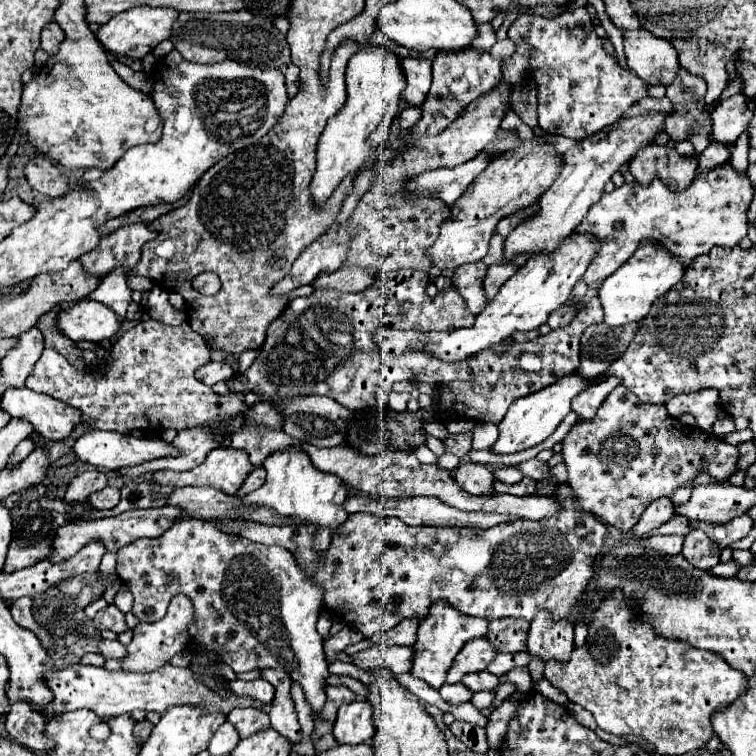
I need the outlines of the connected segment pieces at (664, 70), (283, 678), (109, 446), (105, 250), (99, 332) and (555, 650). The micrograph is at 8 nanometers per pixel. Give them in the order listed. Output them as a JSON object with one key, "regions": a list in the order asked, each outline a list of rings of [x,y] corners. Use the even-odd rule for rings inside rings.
{"regions":[[[[647,30],[623,32],[627,66],[647,84],[671,84],[677,74],[677,52],[667,40],[653,36]]],[[[263,670],[261,678],[271,682],[275,688],[275,698],[271,704],[269,720],[277,732],[281,732],[291,742],[299,740],[299,722],[295,712],[295,702],[291,698],[291,678],[281,670]]],[[[87,430],[83,436],[79,436],[73,444],[73,454],[77,460],[109,468],[109,470],[119,470],[123,466],[137,466],[147,460],[163,458],[163,456],[177,456],[177,450],[163,442],[161,438],[135,438],[131,434],[119,434],[119,432],[103,432],[103,430]]],[[[131,222],[103,236],[101,244],[79,260],[85,272],[93,276],[107,276],[107,272],[117,266],[127,266],[131,270],[139,262],[143,244],[155,240],[155,236],[157,232],[151,230],[147,222]]],[[[83,298],[67,312],[59,312],[57,326],[73,342],[77,340],[103,342],[111,340],[121,330],[123,322],[105,304]]],[[[547,610],[539,612],[539,616],[531,622],[527,646],[531,656],[539,656],[543,660],[569,660],[575,648],[573,622],[569,618],[553,622],[551,616],[547,616]]]]}

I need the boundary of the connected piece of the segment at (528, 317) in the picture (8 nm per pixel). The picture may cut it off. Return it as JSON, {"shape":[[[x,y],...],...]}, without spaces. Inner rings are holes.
{"shape":[[[573,232],[571,236],[567,236],[567,240],[563,240],[563,244],[559,244],[559,248],[555,248],[555,252],[545,252],[545,254],[539,252],[539,256],[529,258],[527,264],[519,268],[515,276],[511,276],[501,286],[497,296],[477,316],[473,328],[429,332],[429,334],[379,328],[375,332],[375,340],[381,352],[385,354],[391,354],[391,352],[399,354],[411,348],[425,348],[425,350],[435,352],[447,362],[467,358],[475,352],[489,348],[491,344],[501,344],[503,338],[511,336],[513,330],[535,330],[541,324],[545,324],[547,316],[569,298],[577,280],[583,278],[583,272],[587,270],[587,264],[591,264],[591,260],[595,258],[595,252],[599,252],[599,240],[595,240],[595,236],[587,232]]]}

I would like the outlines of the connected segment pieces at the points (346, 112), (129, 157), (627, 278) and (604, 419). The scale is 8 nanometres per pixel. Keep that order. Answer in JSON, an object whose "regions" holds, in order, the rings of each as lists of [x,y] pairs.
{"regions":[[[[365,46],[359,52],[355,52],[347,64],[345,78],[347,78],[347,102],[339,110],[339,114],[327,122],[317,146],[317,172],[311,180],[311,192],[317,204],[323,204],[347,174],[359,172],[361,168],[367,168],[373,164],[379,148],[389,138],[391,124],[399,112],[399,94],[405,88],[401,58],[395,56],[387,46]]],[[[171,50],[161,62],[153,78],[153,92],[151,98],[155,102],[157,112],[163,116],[163,134],[159,142],[141,144],[129,148],[123,158],[105,172],[103,178],[93,182],[83,182],[87,188],[95,190],[101,206],[97,210],[97,224],[101,226],[105,220],[117,218],[125,212],[131,212],[139,206],[159,204],[159,202],[175,202],[185,196],[185,192],[221,158],[227,154],[245,148],[247,144],[257,142],[261,136],[269,132],[269,128],[279,120],[289,102],[285,92],[285,78],[279,70],[259,70],[241,66],[237,62],[221,62],[213,66],[191,64],[185,62],[177,50]]],[[[645,244],[635,250],[635,256],[627,260],[621,268],[617,268],[607,280],[603,280],[599,288],[599,298],[605,310],[605,324],[623,326],[629,322],[639,322],[651,308],[657,296],[667,294],[671,286],[675,286],[683,278],[685,266],[679,256],[671,256],[663,244]]],[[[619,384],[619,386],[617,386],[617,388],[607,396],[607,400],[601,404],[599,412],[595,414],[595,420],[579,420],[579,422],[575,422],[575,424],[573,424],[573,428],[569,430],[569,434],[563,438],[563,462],[567,464],[567,470],[569,470],[569,480],[567,480],[567,482],[571,484],[573,494],[575,494],[575,498],[579,500],[579,506],[581,506],[583,510],[587,510],[587,512],[597,514],[603,522],[607,522],[607,524],[615,526],[615,528],[617,528],[617,530],[621,530],[621,532],[631,530],[631,528],[637,524],[637,520],[639,520],[639,516],[643,514],[643,510],[645,510],[653,500],[657,500],[657,498],[661,498],[661,496],[671,498],[675,490],[679,490],[679,488],[687,488],[687,486],[693,486],[693,484],[695,484],[695,478],[697,478],[697,476],[701,476],[701,474],[711,476],[715,482],[727,482],[727,480],[731,478],[731,474],[735,472],[737,458],[739,458],[739,452],[737,452],[737,448],[735,448],[735,446],[731,446],[731,444],[727,444],[727,442],[723,442],[723,440],[721,440],[719,436],[715,436],[715,434],[703,432],[701,428],[699,428],[699,430],[689,428],[689,426],[687,426],[687,424],[683,424],[681,420],[671,418],[671,416],[669,416],[669,412],[667,412],[667,408],[665,408],[665,404],[643,404],[643,402],[641,402],[641,400],[639,400],[631,390],[623,388],[621,384]]]]}

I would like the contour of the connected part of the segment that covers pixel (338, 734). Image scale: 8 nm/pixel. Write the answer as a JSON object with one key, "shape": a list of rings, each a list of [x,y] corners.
{"shape":[[[355,700],[339,708],[333,736],[339,744],[363,744],[375,734],[375,710],[369,700]]]}

